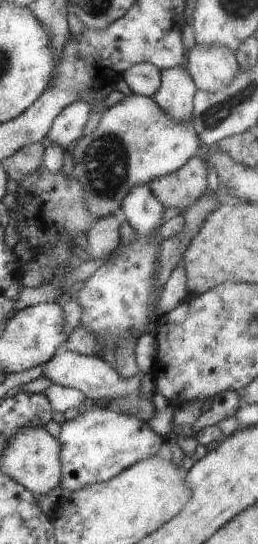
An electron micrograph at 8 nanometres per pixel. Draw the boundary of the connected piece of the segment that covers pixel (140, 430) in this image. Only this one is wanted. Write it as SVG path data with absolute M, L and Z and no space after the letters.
M92 403L87 404L79 412L69 415L66 419L60 419L60 424L61 430L58 438L62 471L60 487L67 493L80 490L88 485L112 480L117 474L135 465L138 461L155 455L166 440L150 428L149 422L137 419L135 416L125 415L115 406L102 408Z

